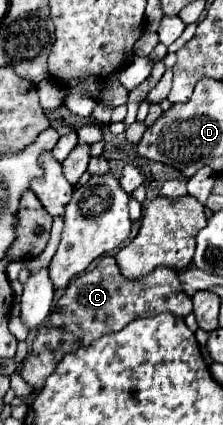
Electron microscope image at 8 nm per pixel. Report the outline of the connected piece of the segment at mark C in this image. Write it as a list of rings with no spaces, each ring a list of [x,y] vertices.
[[[106,255],[92,271],[78,275],[66,287],[66,293],[58,299],[48,321],[40,325],[36,341],[32,345],[32,353],[20,367],[20,375],[28,385],[40,389],[64,355],[76,351],[80,345],[88,345],[90,341],[106,333],[120,331],[134,319],[152,317],[164,311],[176,317],[186,317],[188,313],[192,313],[192,299],[182,291],[176,269],[160,267],[136,281],[130,281],[120,273],[114,257]]]

